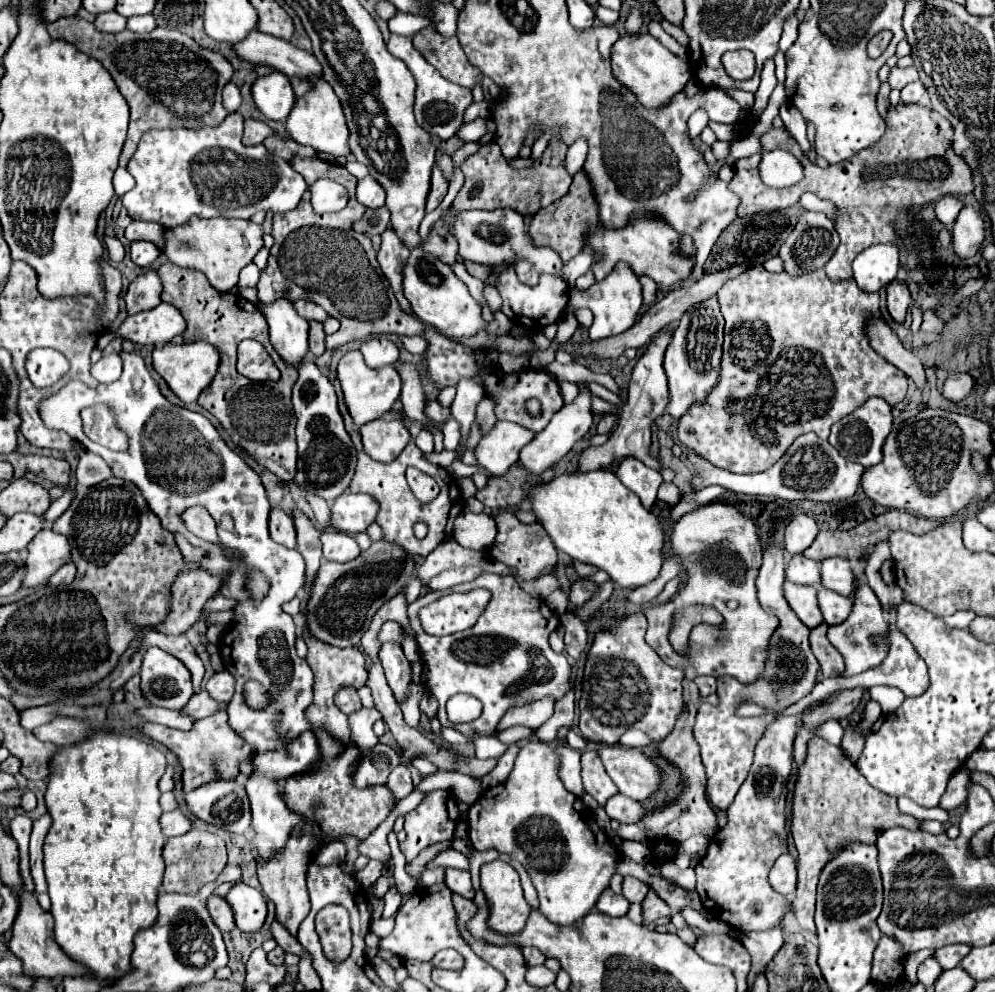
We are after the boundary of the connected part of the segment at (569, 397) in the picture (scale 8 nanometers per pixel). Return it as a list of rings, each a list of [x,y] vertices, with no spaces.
[[[570,382],[560,383],[560,392],[563,395],[563,401],[565,404],[571,403],[578,394],[577,385]]]

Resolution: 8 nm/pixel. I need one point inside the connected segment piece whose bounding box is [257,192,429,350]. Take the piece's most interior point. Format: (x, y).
(337, 268)

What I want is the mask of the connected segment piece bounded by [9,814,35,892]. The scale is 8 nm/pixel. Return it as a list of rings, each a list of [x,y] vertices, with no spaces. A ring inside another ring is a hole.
[[[27,814],[15,816],[15,818],[11,820],[9,828],[11,828],[13,840],[15,840],[17,846],[19,846],[19,854],[21,854],[19,870],[21,870],[25,888],[27,888],[27,892],[33,892],[33,890],[35,890],[35,884],[33,884],[31,872],[29,872],[29,834],[31,834],[31,818],[29,818]]]

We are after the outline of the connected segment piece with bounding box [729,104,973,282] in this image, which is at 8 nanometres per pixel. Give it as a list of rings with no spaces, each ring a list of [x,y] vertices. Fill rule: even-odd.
[[[897,104],[895,108],[889,108],[887,130],[883,134],[883,140],[879,140],[875,148],[867,148],[867,152],[859,152],[859,156],[827,168],[811,164],[803,156],[799,144],[783,128],[771,128],[767,134],[761,136],[761,144],[765,150],[791,152],[803,164],[805,176],[801,182],[789,188],[769,188],[759,176],[761,156],[749,156],[745,160],[739,160],[735,164],[735,176],[729,182],[729,188],[741,198],[739,216],[793,206],[803,192],[813,192],[821,200],[831,202],[837,208],[835,230],[841,238],[839,248],[825,266],[827,278],[831,282],[849,280],[853,276],[851,262],[867,246],[901,244],[901,236],[897,232],[897,218],[903,210],[909,210],[913,206],[925,206],[947,194],[965,196],[973,190],[971,170],[963,164],[963,160],[959,160],[959,156],[951,152],[951,142],[939,136],[937,124],[931,120],[929,110],[923,106]]]

